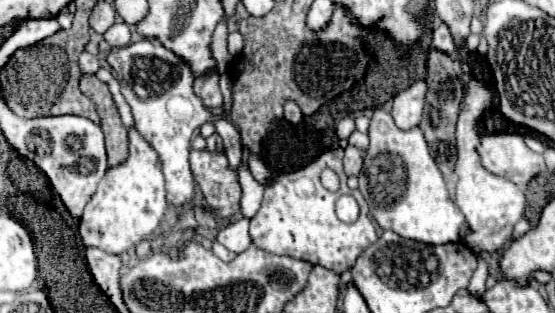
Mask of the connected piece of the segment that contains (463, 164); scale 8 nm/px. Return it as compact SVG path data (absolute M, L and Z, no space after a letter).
M472 80L466 96L464 96L464 110L458 116L458 126L456 126L456 150L458 150L458 162L456 162L456 206L462 210L466 216L466 234L462 240L474 250L474 252L500 252L508 240L512 238L512 228L514 224L524 216L524 206L526 198L520 186L512 184L506 178L494 176L488 170L482 168L476 144L478 144L478 132L476 132L476 120L490 108L492 104L492 90L486 88L486 84Z

